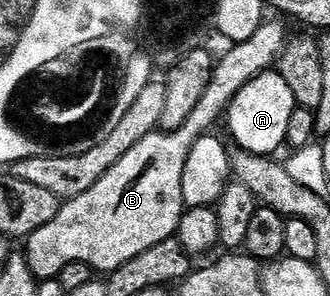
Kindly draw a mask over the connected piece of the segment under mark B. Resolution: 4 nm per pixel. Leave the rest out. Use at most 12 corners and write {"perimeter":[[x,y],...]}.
{"perimeter":[[264,20],[218,58],[197,111],[145,135],[26,238],[36,279],[110,275],[176,236],[190,149],[278,62]]}

